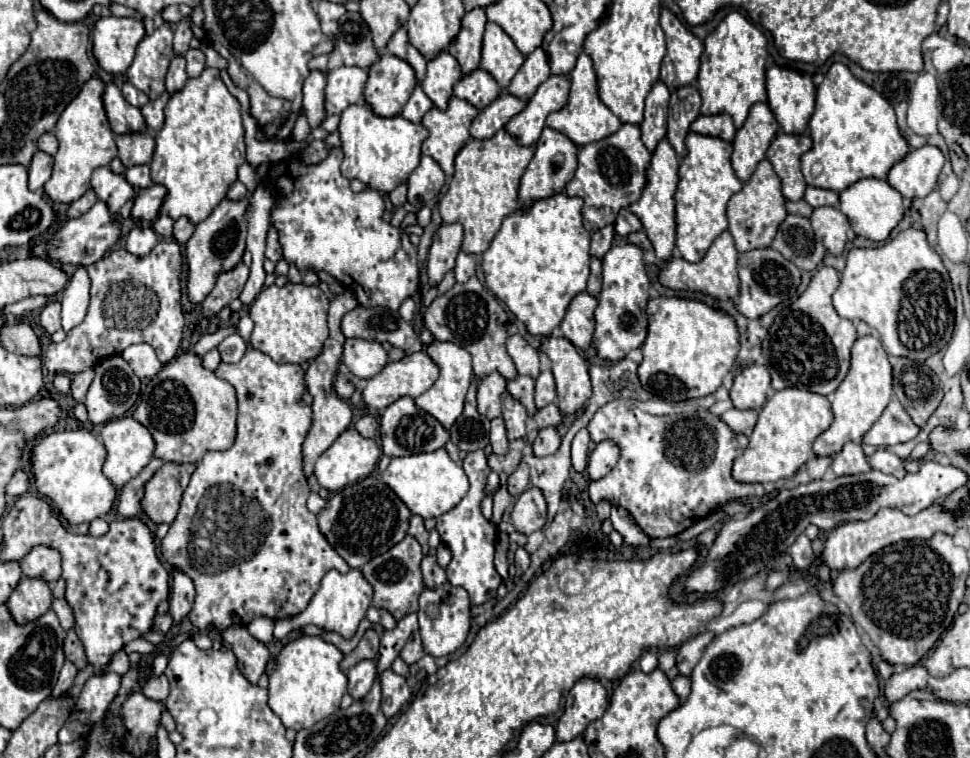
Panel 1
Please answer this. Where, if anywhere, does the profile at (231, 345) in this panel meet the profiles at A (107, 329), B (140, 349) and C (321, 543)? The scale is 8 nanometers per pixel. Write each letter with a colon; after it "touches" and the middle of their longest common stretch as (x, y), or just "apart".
A: apart
B: apart
C: touches (238, 361)

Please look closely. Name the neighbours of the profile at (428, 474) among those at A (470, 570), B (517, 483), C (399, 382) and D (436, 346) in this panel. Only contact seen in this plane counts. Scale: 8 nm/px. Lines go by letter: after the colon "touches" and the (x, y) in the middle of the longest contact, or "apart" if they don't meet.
A: touches (463, 496)
B: apart
C: apart
D: apart

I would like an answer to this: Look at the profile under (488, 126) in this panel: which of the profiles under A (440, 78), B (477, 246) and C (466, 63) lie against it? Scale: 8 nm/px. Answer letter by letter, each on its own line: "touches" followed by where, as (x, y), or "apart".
A: apart
B: touches (487, 138)
C: apart

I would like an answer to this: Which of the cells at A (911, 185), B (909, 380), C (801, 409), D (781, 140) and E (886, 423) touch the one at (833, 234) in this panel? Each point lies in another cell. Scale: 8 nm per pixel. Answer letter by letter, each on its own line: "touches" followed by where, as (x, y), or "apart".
A: apart
B: apart
C: apart
D: apart
E: apart

